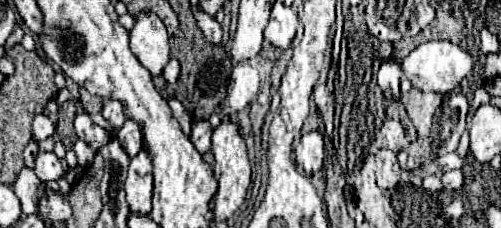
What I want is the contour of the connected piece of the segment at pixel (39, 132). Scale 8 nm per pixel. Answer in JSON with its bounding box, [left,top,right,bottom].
[32,115,54,141]

